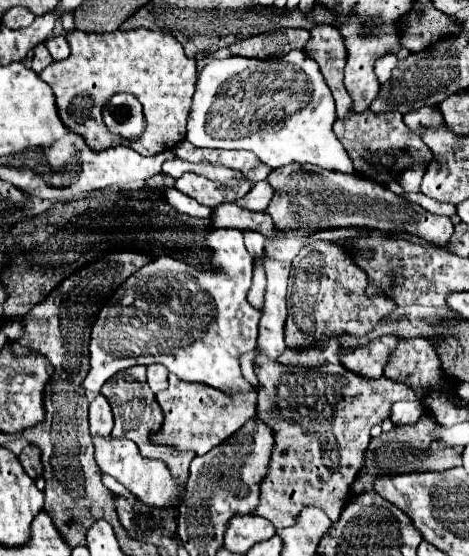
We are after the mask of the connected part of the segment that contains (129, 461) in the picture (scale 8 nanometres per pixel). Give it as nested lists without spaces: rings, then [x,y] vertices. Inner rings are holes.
[[[93,437],[93,445],[95,445],[95,461],[101,467],[101,471],[115,477],[145,505],[157,507],[157,509],[169,509],[169,507],[175,507],[177,501],[183,497],[179,485],[175,483],[175,479],[169,473],[169,467],[163,461],[141,457],[137,453],[137,447],[131,441],[119,441],[113,437],[109,437],[109,439]]]

